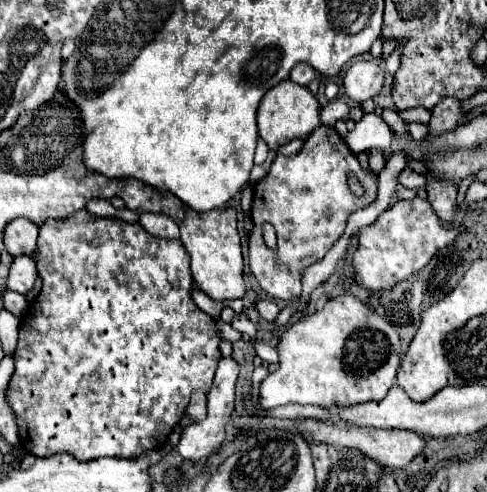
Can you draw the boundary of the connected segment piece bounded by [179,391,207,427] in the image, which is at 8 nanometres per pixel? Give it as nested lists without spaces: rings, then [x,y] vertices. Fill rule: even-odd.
[[[193,391],[191,393],[191,403],[189,403],[189,407],[187,407],[179,425],[187,427],[195,421],[201,421],[205,415],[207,415],[207,397],[205,397],[203,391]]]

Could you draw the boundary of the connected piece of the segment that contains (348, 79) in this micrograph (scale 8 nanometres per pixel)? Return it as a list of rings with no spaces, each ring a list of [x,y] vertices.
[[[363,59],[347,69],[343,89],[353,103],[361,103],[365,99],[373,99],[375,95],[379,95],[383,81],[385,81],[383,67],[377,61]]]

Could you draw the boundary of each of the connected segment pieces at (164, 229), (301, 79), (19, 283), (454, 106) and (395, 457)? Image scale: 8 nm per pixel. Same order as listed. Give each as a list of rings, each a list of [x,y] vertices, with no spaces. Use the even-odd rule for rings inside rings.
[[[141,213],[139,225],[159,239],[179,239],[179,227],[163,213]]]
[[[299,63],[299,65],[295,65],[295,69],[291,71],[291,75],[289,75],[289,79],[293,81],[293,83],[297,83],[297,85],[303,85],[303,87],[307,87],[313,79],[315,79],[315,69],[311,69],[311,65],[307,65],[307,63]]]
[[[19,255],[13,259],[11,263],[11,271],[9,271],[9,279],[7,279],[7,287],[11,291],[17,293],[27,293],[33,289],[33,283],[37,279],[37,267],[35,261],[29,255]]]
[[[447,97],[441,103],[437,103],[433,107],[433,115],[429,121],[429,135],[439,135],[443,131],[453,131],[459,127],[459,119],[463,119],[465,115],[461,113],[461,101]]]
[[[305,419],[305,421],[295,421],[295,425],[303,431],[309,433],[317,443],[329,443],[339,449],[359,449],[361,453],[367,453],[373,461],[379,461],[379,465],[387,469],[403,469],[413,457],[417,457],[425,449],[425,435],[413,433],[413,431],[401,431],[401,429],[375,429],[375,427],[341,427],[341,425],[331,425],[315,419]]]

